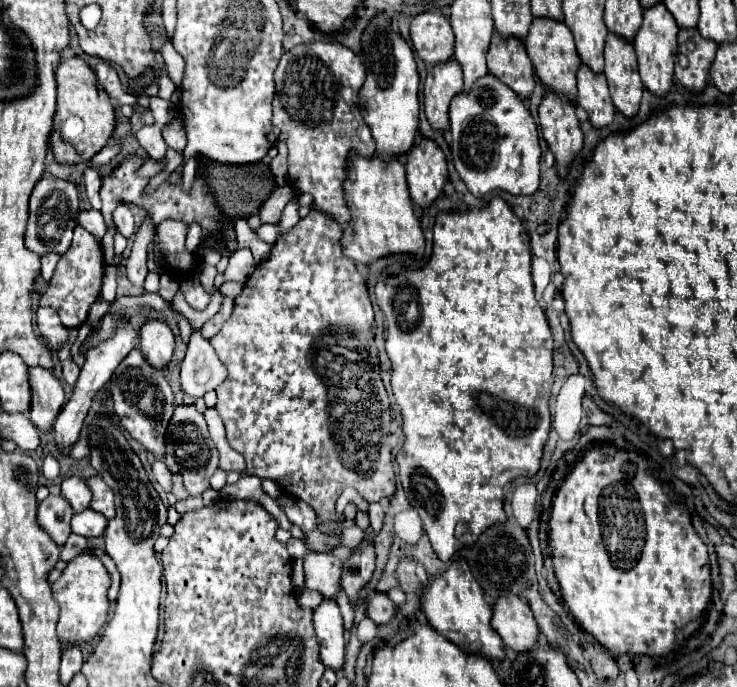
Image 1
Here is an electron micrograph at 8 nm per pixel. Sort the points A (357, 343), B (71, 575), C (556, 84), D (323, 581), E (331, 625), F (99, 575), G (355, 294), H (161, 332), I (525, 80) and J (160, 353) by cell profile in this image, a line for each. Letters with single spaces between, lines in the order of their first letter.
A G
B F
C
D
E
H J
I

